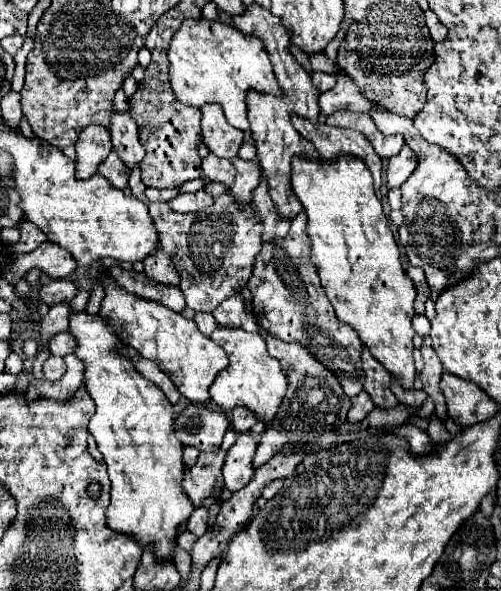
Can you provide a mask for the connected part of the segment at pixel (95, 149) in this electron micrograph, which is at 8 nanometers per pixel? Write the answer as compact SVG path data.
M93 125L83 129L75 143L75 177L89 179L93 173L97 173L97 167L105 161L111 147L109 131L105 127Z

